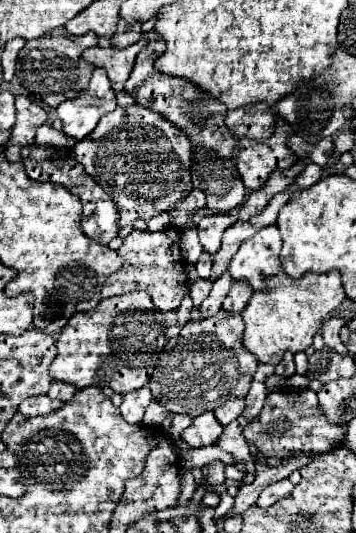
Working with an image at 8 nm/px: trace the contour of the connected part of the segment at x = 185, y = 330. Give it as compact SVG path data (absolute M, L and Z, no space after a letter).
M224 310L202 322L182 326L180 334L166 342L156 372L146 384L154 400L172 414L200 416L232 398L246 398L258 360L242 346L242 330L242 316Z

